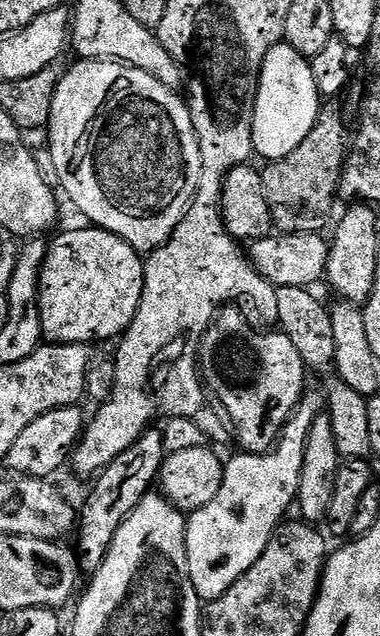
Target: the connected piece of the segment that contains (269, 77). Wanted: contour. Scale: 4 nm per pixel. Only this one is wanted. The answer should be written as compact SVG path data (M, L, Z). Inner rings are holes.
M285 44L273 46L264 60L252 120L252 140L255 155L259 159L266 158L267 163L288 156L288 152L293 152L316 124L324 102L318 93L310 64L311 59L300 56L296 48Z

